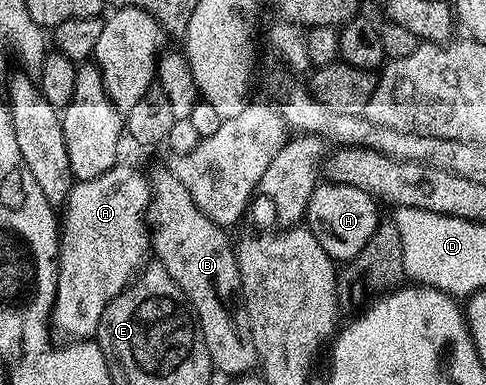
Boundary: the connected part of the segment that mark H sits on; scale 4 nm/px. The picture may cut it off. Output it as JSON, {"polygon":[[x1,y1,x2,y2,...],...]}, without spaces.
{"polygon":[[320,182,309,197,309,205,305,216,305,226,311,230,313,237,336,261,350,261,365,249,365,241,373,237,373,229,381,221,380,204,375,202,369,193,361,193,361,189,353,189,353,185]]}

